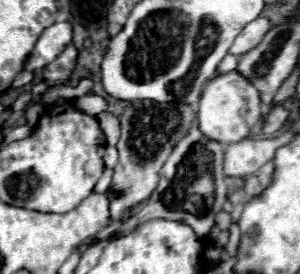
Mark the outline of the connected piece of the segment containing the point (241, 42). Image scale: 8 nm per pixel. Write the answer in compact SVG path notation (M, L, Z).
M264 17L254 19L254 21L248 23L248 25L242 29L242 33L236 37L234 45L230 47L230 53L236 55L236 57L248 53L250 49L254 49L254 47L264 39L264 35L268 33L270 27L272 27L272 25L270 25L268 19L264 19Z

